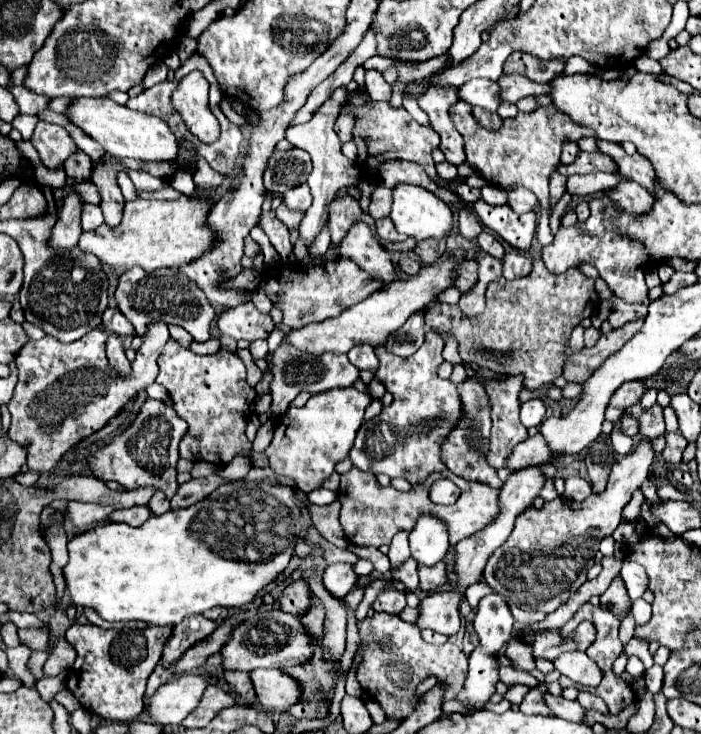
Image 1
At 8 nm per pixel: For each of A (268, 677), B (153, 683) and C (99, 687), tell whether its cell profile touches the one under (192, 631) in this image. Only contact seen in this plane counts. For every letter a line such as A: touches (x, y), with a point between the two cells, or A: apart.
A: apart
B: touches (163, 666)
C: touches (165, 643)

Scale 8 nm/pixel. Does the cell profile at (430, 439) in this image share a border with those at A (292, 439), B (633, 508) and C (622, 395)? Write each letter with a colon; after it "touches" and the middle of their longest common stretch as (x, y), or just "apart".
A: touches (354, 438)
B: apart
C: apart

